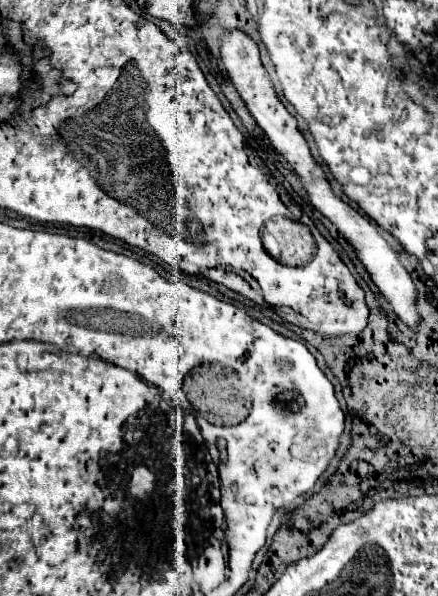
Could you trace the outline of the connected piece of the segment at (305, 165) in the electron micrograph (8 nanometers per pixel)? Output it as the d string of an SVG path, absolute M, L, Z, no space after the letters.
M231 30L223 42L221 42L221 54L223 54L223 62L225 68L229 72L231 82L235 84L237 92L241 94L243 102L247 104L249 112L253 114L253 118L257 120L257 124L261 126L261 130L271 138L271 142L275 144L277 152L289 162L291 170L299 176L299 180L305 184L305 190L313 202L313 206L327 216L337 228L339 232L345 236L345 240L349 244L353 244L353 248L359 254L359 260L365 264L367 272L371 274L373 282L377 284L377 288L381 290L381 294L391 302L395 314L399 316L399 320L403 320L407 326L417 328L419 326L419 314L417 314L417 306L415 306L415 286L411 276L407 274L407 270L401 266L397 254L391 250L391 246L383 240L383 236L379 234L377 226L373 226L363 214L359 214L355 208L351 208L347 202L343 202L329 186L323 168L315 162L307 140L303 138L303 134L297 128L297 120L287 112L287 108L281 104L281 100L277 98L271 78L267 74L267 70L263 68L261 60L259 60L259 48L257 44L241 30Z

